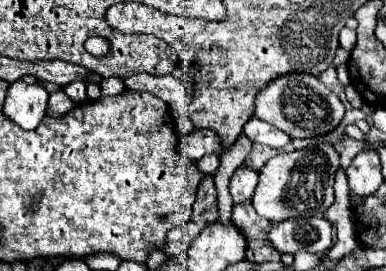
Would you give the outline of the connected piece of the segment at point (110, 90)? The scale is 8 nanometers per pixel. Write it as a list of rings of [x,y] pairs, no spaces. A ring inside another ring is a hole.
[[[112,77],[112,79],[104,79],[104,81],[102,81],[102,95],[104,95],[104,97],[120,95],[124,89],[126,89],[126,87],[124,87],[124,79]]]

